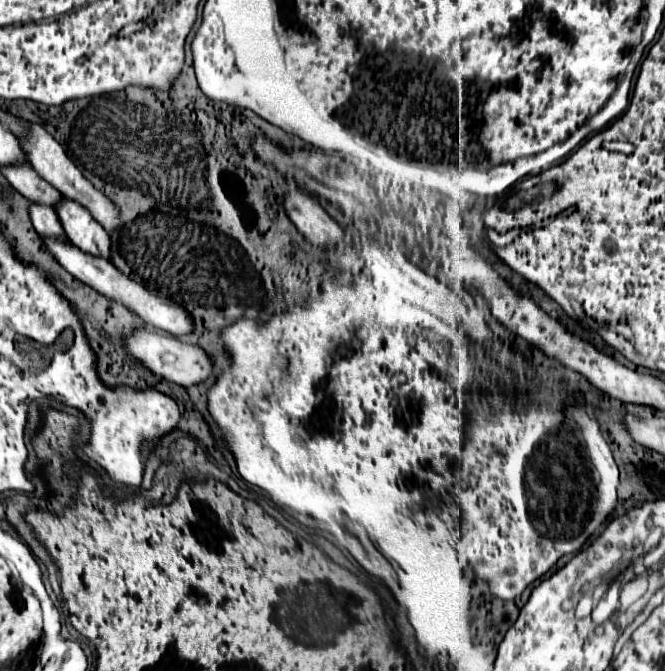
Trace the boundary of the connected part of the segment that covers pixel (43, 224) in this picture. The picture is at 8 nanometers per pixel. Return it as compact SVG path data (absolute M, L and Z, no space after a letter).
M30 203L28 211L30 211L30 219L32 219L34 229L38 231L38 235L64 237L62 225L58 223L56 211L54 211L52 207L46 207L46 205L42 205L42 203Z

